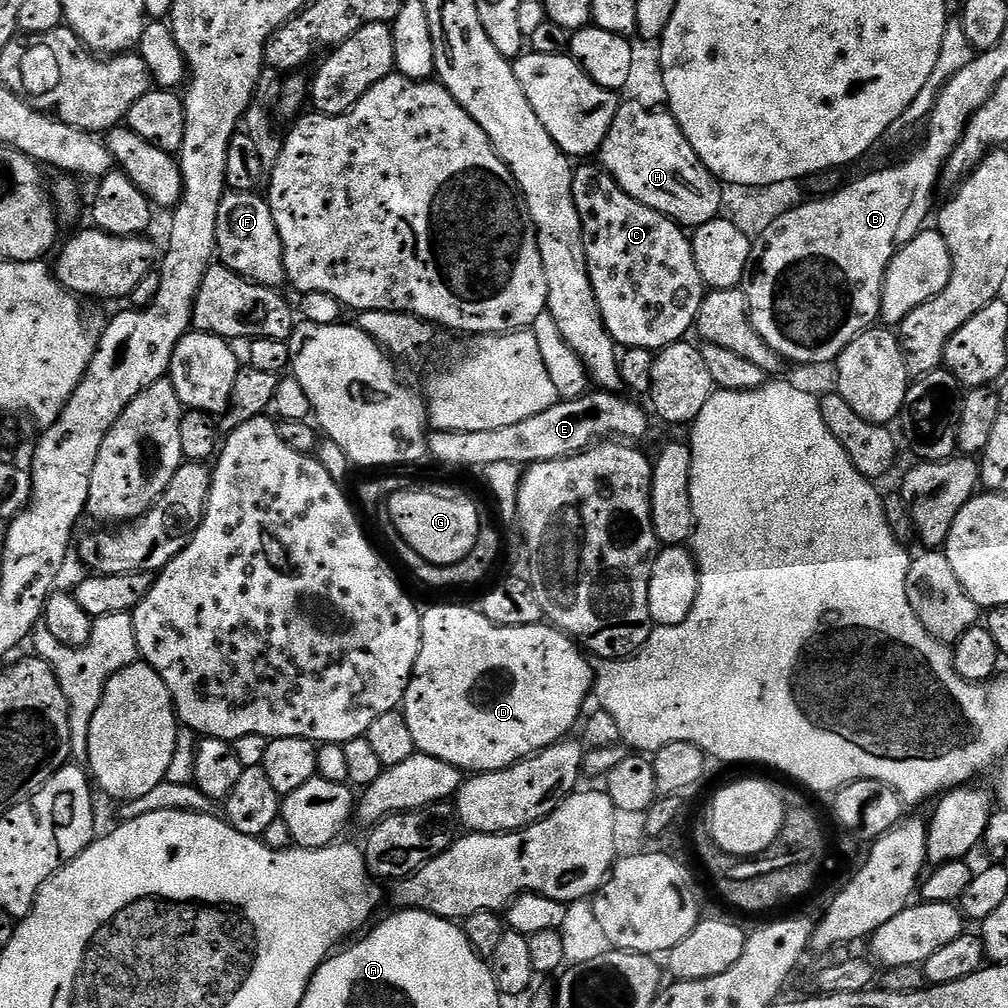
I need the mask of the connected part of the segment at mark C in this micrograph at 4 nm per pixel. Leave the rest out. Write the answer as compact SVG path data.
M599 166L577 167L572 173L572 193L578 218L582 222L584 253L590 282L594 286L600 317L606 330L617 345L624 348L650 348L659 350L679 344L689 331L693 331L696 315L706 295L706 285L694 262L689 233L670 218L642 206L630 198L614 182L609 172Z

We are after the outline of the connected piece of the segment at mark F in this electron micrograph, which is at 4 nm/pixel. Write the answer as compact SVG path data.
M229 191L222 198L216 227L219 263L240 276L267 288L279 289L285 283L284 247L267 199L256 192Z

